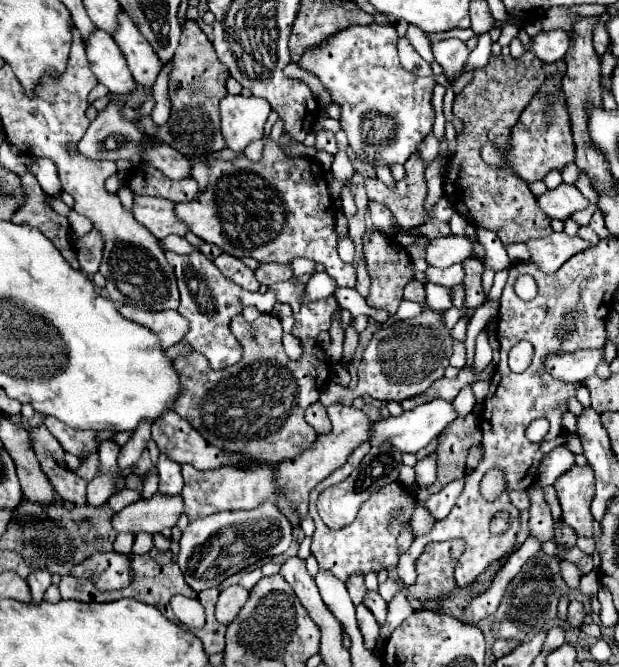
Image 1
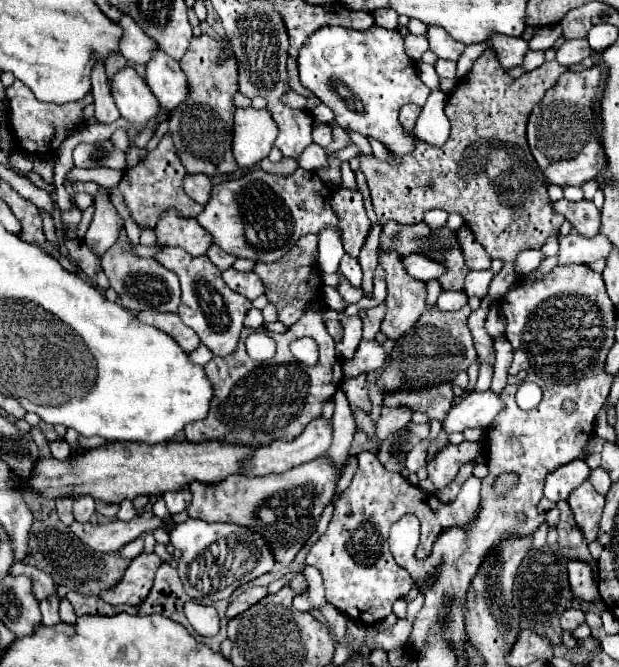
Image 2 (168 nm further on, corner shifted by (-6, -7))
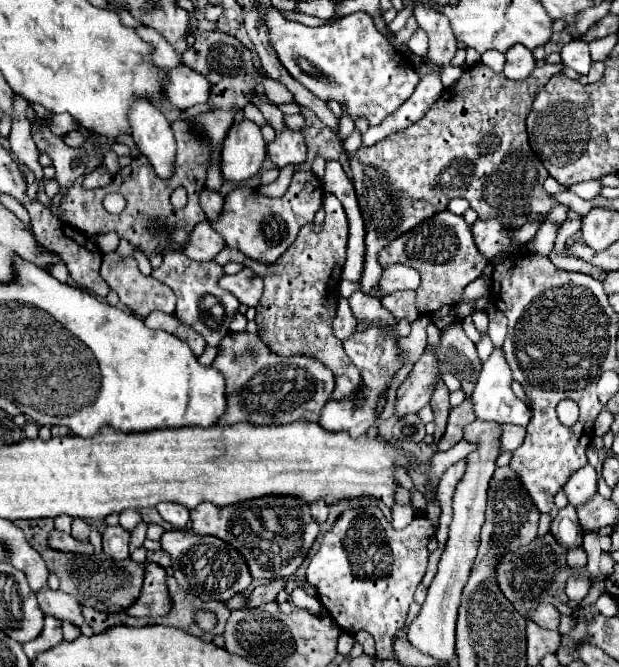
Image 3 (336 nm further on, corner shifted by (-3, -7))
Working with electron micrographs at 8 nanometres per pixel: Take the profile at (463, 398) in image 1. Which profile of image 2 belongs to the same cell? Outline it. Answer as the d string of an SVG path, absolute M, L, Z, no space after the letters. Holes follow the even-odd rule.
M480 364L480 374L478 374L478 382L474 386L476 392L484 392L490 388L490 380L492 380L492 366L490 364Z

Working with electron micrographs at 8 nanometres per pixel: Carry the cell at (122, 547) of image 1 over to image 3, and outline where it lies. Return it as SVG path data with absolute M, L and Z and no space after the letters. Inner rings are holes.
M105 526L103 530L103 552L115 560L129 558L129 532L121 526Z

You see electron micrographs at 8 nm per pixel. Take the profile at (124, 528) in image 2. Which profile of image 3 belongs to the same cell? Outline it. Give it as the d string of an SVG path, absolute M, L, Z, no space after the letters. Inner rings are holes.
M59 530L49 532L47 544L49 544L49 548L55 548L59 552L75 552L75 554L91 554L93 552L91 544L79 542L71 534L65 534L65 532L59 532Z

